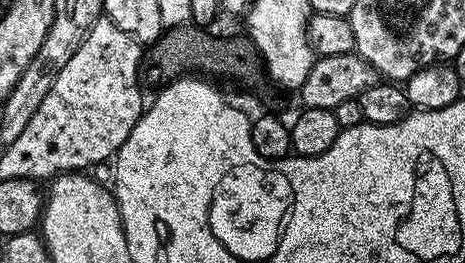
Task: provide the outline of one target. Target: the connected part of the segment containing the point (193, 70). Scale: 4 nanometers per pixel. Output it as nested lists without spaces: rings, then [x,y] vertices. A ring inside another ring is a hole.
[[[196,24],[170,26],[162,30],[154,42],[144,47],[141,55],[140,81],[146,87],[149,85],[153,86],[152,88],[161,88],[186,76],[230,78],[233,82],[242,82],[249,90],[261,90],[261,102],[265,105],[262,107],[266,111],[281,112],[285,106],[286,95],[282,87],[267,77],[265,61],[261,59],[252,37],[245,36],[242,42],[233,42],[229,47],[225,47],[221,46],[215,35],[209,33],[213,32]]]

